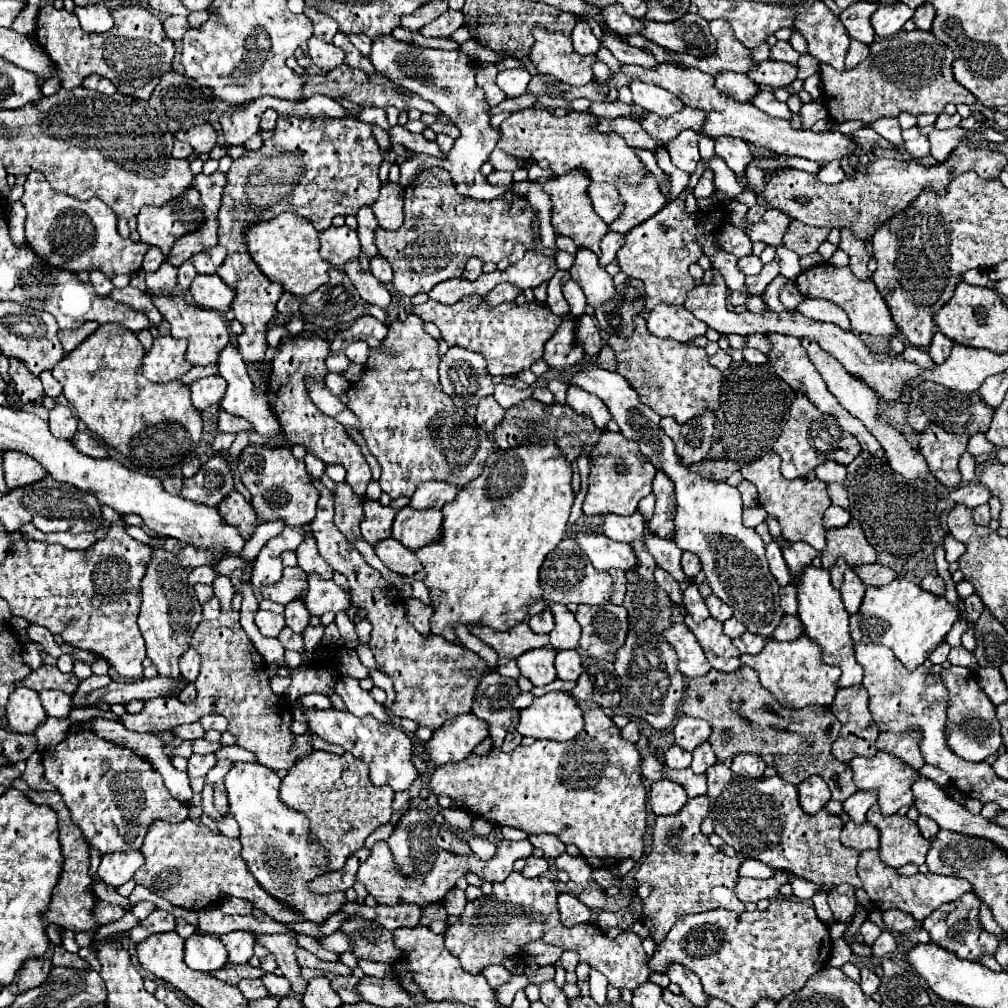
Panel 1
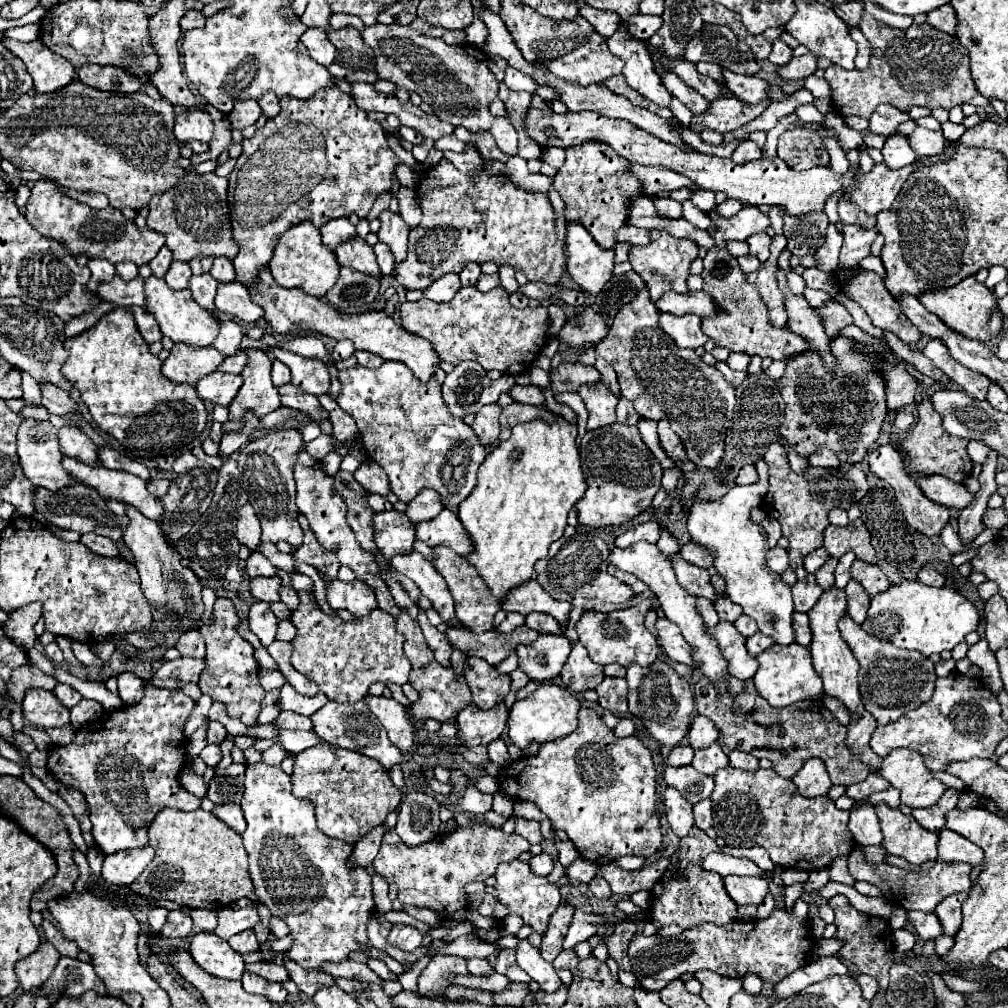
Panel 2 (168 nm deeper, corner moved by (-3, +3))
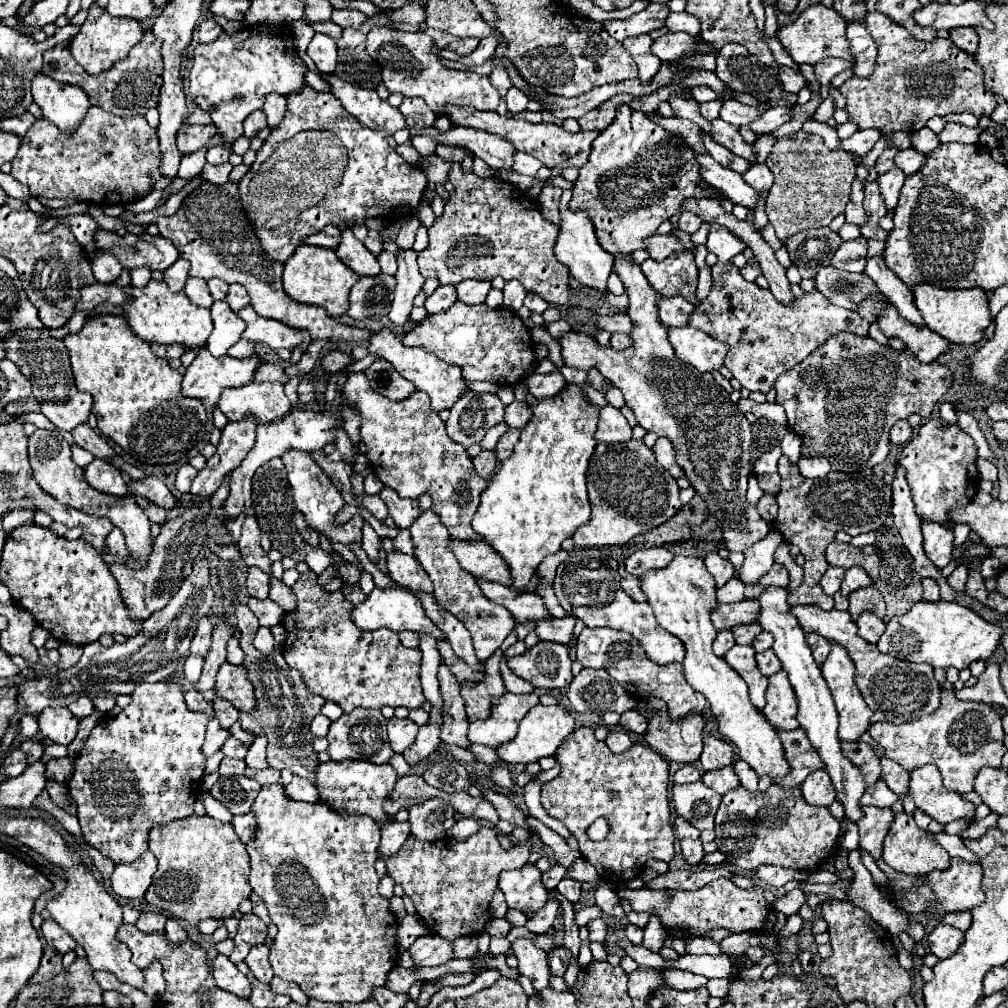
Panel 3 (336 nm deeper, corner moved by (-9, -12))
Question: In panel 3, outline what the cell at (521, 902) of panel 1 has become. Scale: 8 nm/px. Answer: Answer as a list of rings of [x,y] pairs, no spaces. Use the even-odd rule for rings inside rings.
[[[531,863],[517,871],[501,873],[499,889],[505,893],[507,905],[523,911],[527,919],[533,919],[547,903],[547,889],[541,883],[541,871]]]

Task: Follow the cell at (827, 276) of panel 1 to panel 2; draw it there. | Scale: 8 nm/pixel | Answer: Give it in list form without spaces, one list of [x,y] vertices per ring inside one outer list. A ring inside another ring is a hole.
[[[861,270],[859,274],[847,278],[847,282],[839,282],[839,284],[849,294],[851,300],[863,306],[873,326],[893,332],[905,344],[915,344],[921,340],[923,334],[901,312],[899,302],[887,292],[883,278],[879,274]]]

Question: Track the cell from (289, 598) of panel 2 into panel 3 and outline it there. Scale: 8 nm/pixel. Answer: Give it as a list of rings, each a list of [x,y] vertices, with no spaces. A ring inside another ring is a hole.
[[[271,577],[269,597],[271,597],[285,613],[295,611],[295,607],[297,607],[297,599],[295,599],[293,591],[291,591],[283,581],[277,581],[277,579],[273,579],[273,577]]]

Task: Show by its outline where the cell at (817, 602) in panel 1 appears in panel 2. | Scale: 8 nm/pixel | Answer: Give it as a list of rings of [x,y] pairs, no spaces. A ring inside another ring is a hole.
[[[833,588],[829,592],[823,592],[823,596],[815,604],[815,608],[809,610],[809,624],[811,624],[811,630],[815,632],[809,650],[813,656],[813,666],[823,680],[823,692],[827,696],[837,698],[847,708],[847,712],[851,712],[861,704],[861,694],[859,694],[859,682],[857,682],[859,664],[857,664],[855,656],[851,656],[851,648],[847,648],[847,644],[843,644],[839,628],[837,628],[839,616],[843,616],[845,612],[847,612],[847,600],[845,600],[843,590]]]

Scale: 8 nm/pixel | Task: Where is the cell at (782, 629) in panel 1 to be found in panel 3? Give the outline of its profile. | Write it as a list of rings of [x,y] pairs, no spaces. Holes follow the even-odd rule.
[[[809,633],[809,635],[807,635],[807,643],[809,643],[811,651],[813,651],[813,657],[815,657],[817,665],[821,665],[821,663],[827,659],[827,655],[829,655],[831,643],[829,643],[825,637],[815,635],[815,633]]]

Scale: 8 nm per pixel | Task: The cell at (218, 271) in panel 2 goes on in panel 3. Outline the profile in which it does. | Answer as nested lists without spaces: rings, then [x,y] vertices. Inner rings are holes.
[[[229,285],[229,293],[227,293],[225,301],[233,311],[239,311],[241,307],[249,305],[249,295],[243,285]]]

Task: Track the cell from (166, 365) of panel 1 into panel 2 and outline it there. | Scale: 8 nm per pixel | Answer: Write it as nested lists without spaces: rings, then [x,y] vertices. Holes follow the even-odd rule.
[[[175,344],[169,358],[163,362],[163,374],[171,382],[187,382],[195,386],[199,378],[215,372],[225,356],[213,346],[191,348],[189,344]]]

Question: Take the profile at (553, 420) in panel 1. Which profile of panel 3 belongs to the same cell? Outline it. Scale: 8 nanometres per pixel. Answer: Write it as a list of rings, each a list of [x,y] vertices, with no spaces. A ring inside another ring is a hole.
[[[511,427],[507,433],[501,435],[501,439],[499,439],[497,447],[495,447],[499,461],[507,459],[507,457],[513,453],[513,447],[515,447],[515,443],[519,441],[519,435],[521,435],[521,429],[515,429],[515,427]]]

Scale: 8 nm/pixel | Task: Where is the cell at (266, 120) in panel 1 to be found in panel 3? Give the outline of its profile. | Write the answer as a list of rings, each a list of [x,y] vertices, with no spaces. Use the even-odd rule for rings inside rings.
[[[269,95],[269,99],[263,105],[263,113],[267,117],[267,125],[273,129],[277,127],[287,111],[287,99],[283,95]]]

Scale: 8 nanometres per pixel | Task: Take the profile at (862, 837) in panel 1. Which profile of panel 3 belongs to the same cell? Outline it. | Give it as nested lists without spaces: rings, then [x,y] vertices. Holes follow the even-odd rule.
[[[863,807],[863,817],[859,819],[859,847],[873,855],[875,861],[881,859],[883,853],[883,839],[889,831],[889,825],[893,821],[891,809],[881,807]]]

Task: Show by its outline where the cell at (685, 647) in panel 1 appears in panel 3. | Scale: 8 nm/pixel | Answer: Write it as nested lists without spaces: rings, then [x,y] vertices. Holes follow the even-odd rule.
[[[575,547],[569,557],[557,567],[557,577],[553,583],[555,595],[561,603],[561,607],[579,619],[585,621],[587,627],[611,627],[619,631],[631,633],[635,639],[641,641],[643,649],[647,655],[659,663],[659,665],[669,665],[669,663],[683,663],[685,659],[685,647],[683,643],[675,637],[669,635],[653,615],[653,609],[649,603],[637,603],[619,585],[619,573],[617,573],[617,561],[603,549],[599,547]]]

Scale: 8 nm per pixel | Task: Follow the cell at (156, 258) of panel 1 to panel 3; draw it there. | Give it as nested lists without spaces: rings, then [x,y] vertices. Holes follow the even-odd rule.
[[[177,259],[169,269],[165,269],[165,283],[169,285],[171,291],[181,291],[187,279],[187,271],[189,271],[189,263],[185,263],[185,259]]]

